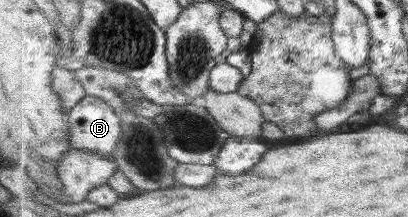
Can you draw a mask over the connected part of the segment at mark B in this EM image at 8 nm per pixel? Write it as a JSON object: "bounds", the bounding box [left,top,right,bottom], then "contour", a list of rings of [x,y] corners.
{"bounds":[70,94,121,159],"contour":[[[87,94],[70,112],[73,148],[99,152],[114,159],[114,149],[121,141],[121,120],[106,101]]]}

